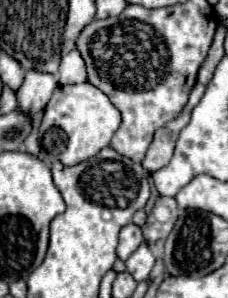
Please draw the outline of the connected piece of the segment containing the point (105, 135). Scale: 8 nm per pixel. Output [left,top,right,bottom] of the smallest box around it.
[38,82,120,166]

